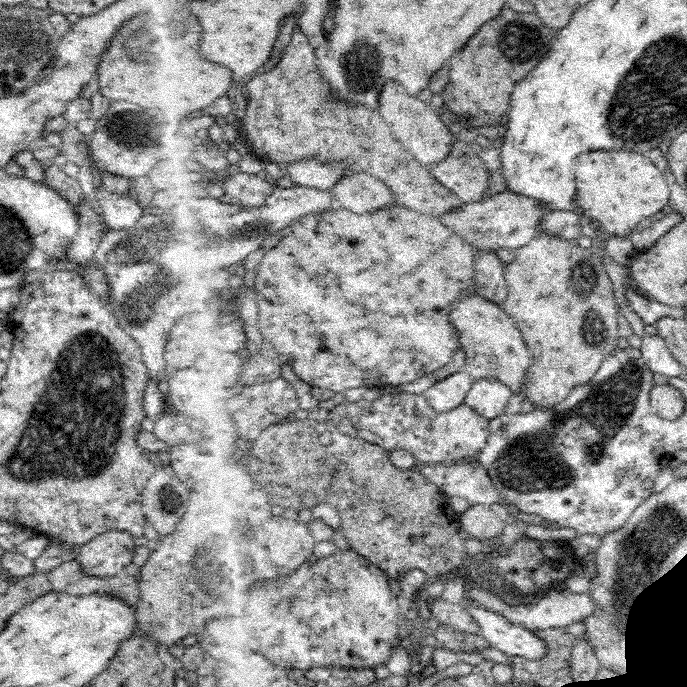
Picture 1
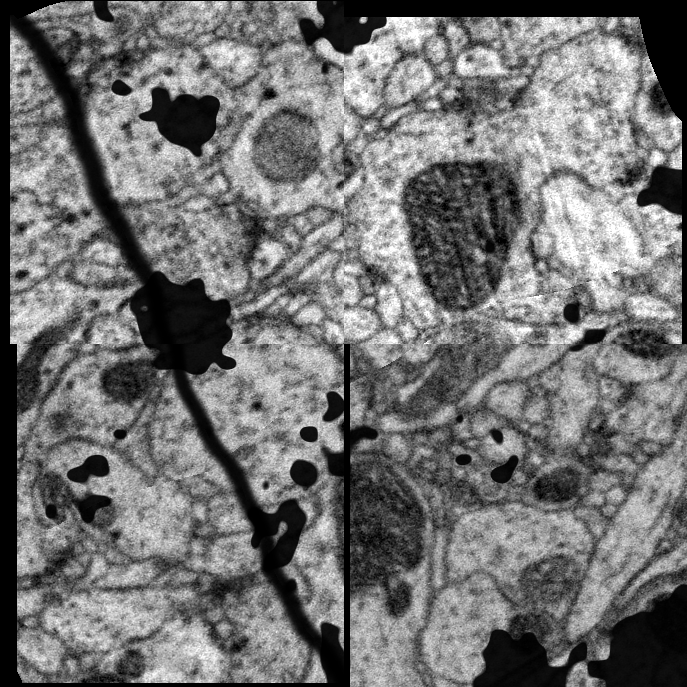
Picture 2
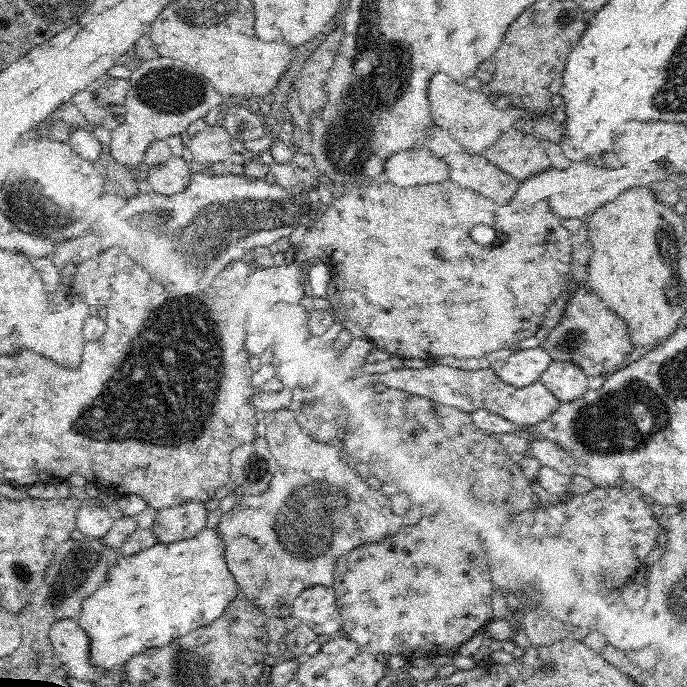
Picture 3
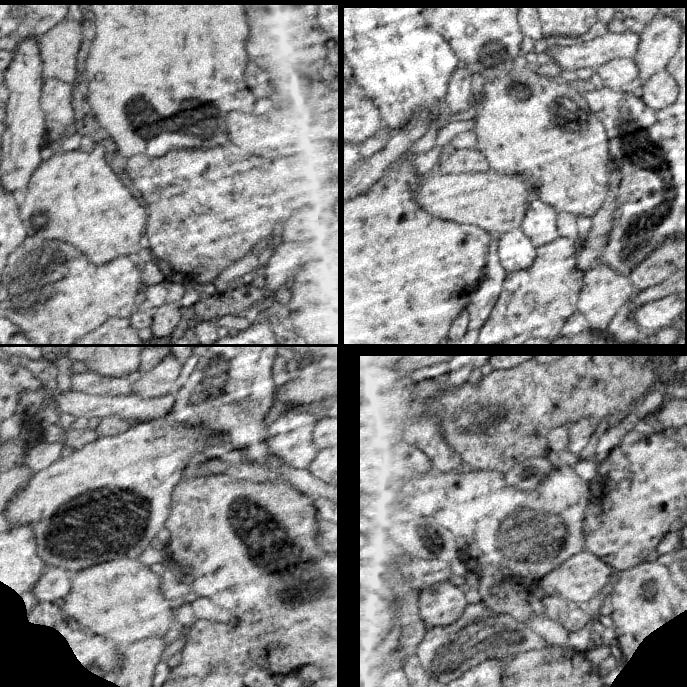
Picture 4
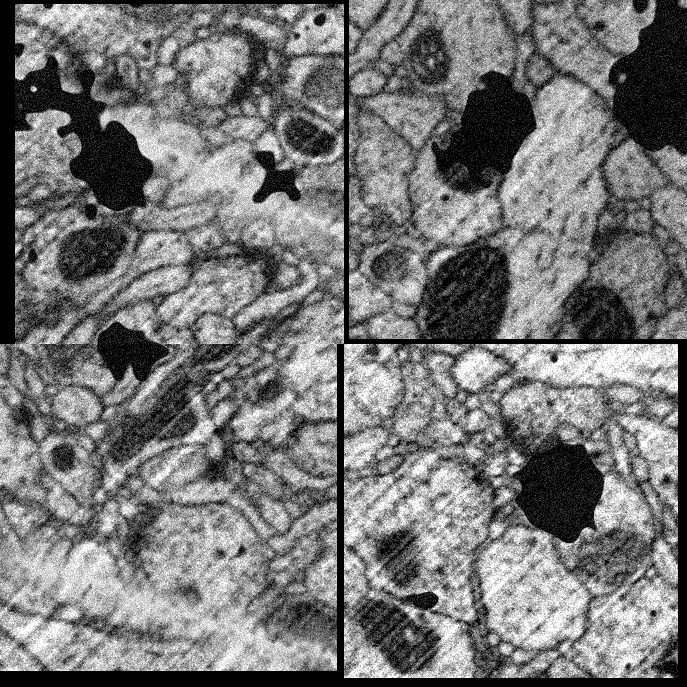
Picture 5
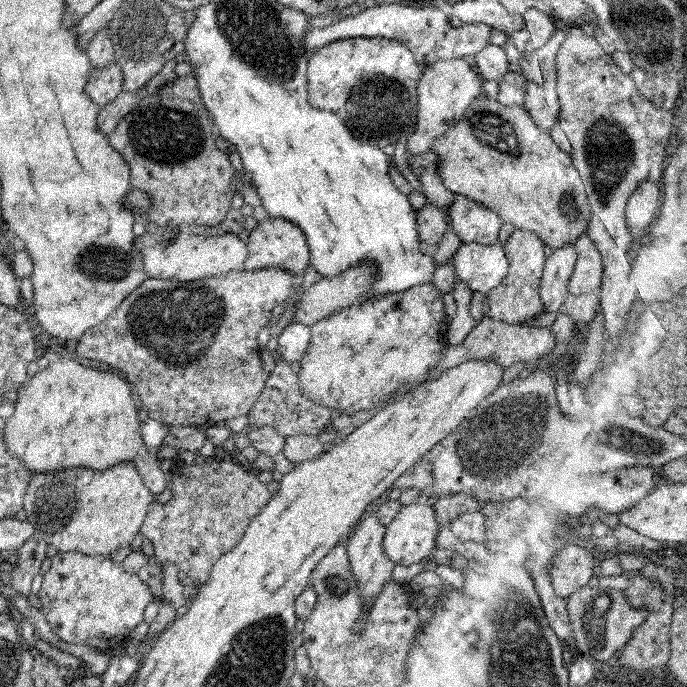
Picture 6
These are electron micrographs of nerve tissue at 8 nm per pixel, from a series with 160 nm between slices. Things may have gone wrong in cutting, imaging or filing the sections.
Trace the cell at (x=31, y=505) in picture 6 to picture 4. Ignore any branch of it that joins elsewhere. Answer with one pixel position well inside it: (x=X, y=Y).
(x=55, y=295)

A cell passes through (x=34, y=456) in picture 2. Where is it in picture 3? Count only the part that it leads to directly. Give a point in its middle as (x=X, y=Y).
(x=591, y=335)

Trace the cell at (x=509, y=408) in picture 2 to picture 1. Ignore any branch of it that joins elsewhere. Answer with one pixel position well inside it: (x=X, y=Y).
(x=121, y=213)

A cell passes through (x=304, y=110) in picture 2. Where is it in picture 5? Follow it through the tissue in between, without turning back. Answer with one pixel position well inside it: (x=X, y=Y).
(x=338, y=89)

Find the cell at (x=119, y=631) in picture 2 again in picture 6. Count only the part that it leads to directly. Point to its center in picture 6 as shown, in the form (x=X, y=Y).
(x=372, y=81)

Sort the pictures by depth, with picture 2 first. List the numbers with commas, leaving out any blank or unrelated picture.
2, 3, 1, 4, 5, 6

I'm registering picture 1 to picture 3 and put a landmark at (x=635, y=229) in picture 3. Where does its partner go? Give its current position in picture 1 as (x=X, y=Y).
(x=559, y=263)

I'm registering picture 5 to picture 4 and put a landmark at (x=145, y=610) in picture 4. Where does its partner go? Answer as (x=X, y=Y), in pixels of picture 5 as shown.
(x=316, y=539)

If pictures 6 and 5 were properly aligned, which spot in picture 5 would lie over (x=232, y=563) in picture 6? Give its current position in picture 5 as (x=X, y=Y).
(x=581, y=381)

